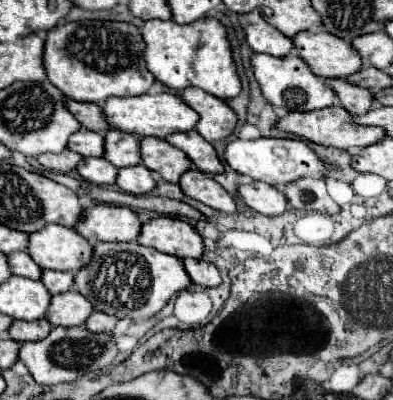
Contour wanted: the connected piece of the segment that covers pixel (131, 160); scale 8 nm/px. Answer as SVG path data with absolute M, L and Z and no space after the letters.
M110 129L104 139L104 159L108 159L118 169L138 165L140 163L138 139L124 131Z

